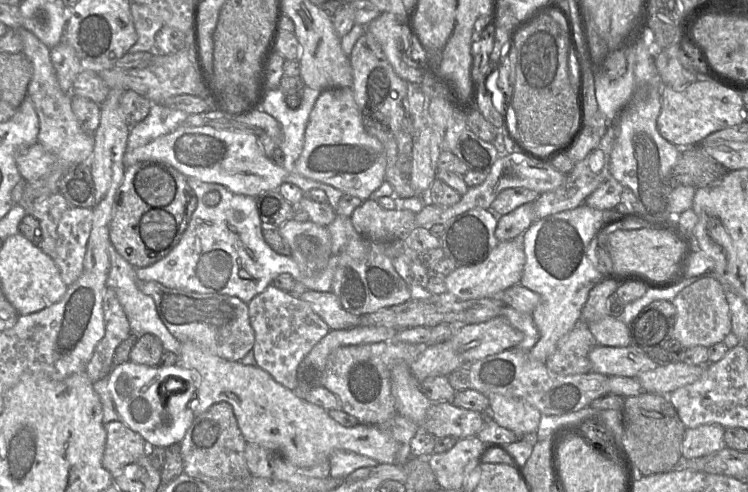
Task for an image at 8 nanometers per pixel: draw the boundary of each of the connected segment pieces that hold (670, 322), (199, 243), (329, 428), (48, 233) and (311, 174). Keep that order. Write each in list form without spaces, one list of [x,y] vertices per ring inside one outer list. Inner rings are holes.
[[[655,300],[628,324],[632,345],[645,351],[659,364],[669,364],[669,353],[662,347],[673,338],[676,309],[672,302]]]
[[[188,178],[188,184],[197,197],[197,206],[186,231],[178,245],[163,259],[148,267],[136,268],[138,279],[155,281],[168,288],[182,289],[200,294],[234,296],[246,304],[249,304],[255,296],[262,293],[268,286],[271,286],[273,280],[282,273],[291,274],[307,290],[317,292],[331,291],[340,254],[353,235],[357,233],[350,217],[337,215],[335,220],[326,226],[331,237],[331,256],[329,262],[326,268],[316,277],[305,278],[301,275],[297,263],[291,256],[276,253],[264,240],[262,222],[256,206],[256,197],[235,194],[223,185],[202,182],[196,178]]]
[[[193,342],[181,344],[177,365],[196,369],[201,375],[201,385],[193,405],[195,417],[216,403],[226,402],[232,406],[246,442],[278,453],[298,467],[312,467],[329,460],[336,450],[364,455],[378,463],[395,463],[397,443],[380,426],[359,424],[346,428],[334,421],[325,409],[286,389],[258,366],[225,360],[204,351]]]
[[[59,192],[39,197],[28,207],[40,222],[42,235],[39,243],[40,249],[53,260],[56,258],[57,227],[62,214],[70,207],[67,200]]]
[[[351,87],[323,90],[310,113],[295,172],[364,201],[385,182],[386,165],[385,148],[366,132]]]

